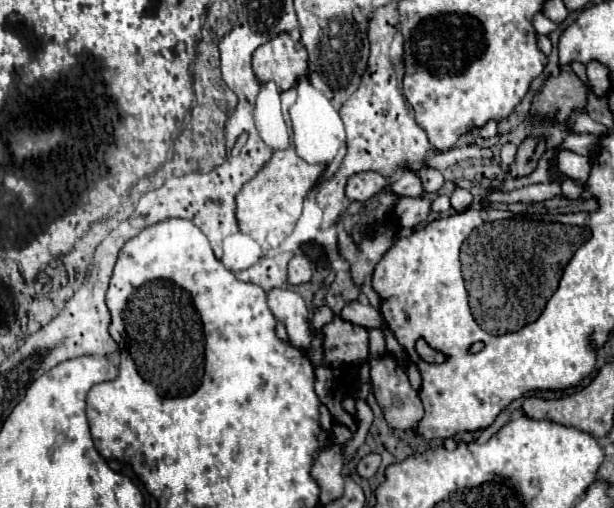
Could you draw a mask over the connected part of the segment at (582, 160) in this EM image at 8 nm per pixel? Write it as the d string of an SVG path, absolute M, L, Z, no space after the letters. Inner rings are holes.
M560 151L558 169L564 177L570 177L583 186L590 175L590 159L584 155L578 155L574 151Z

